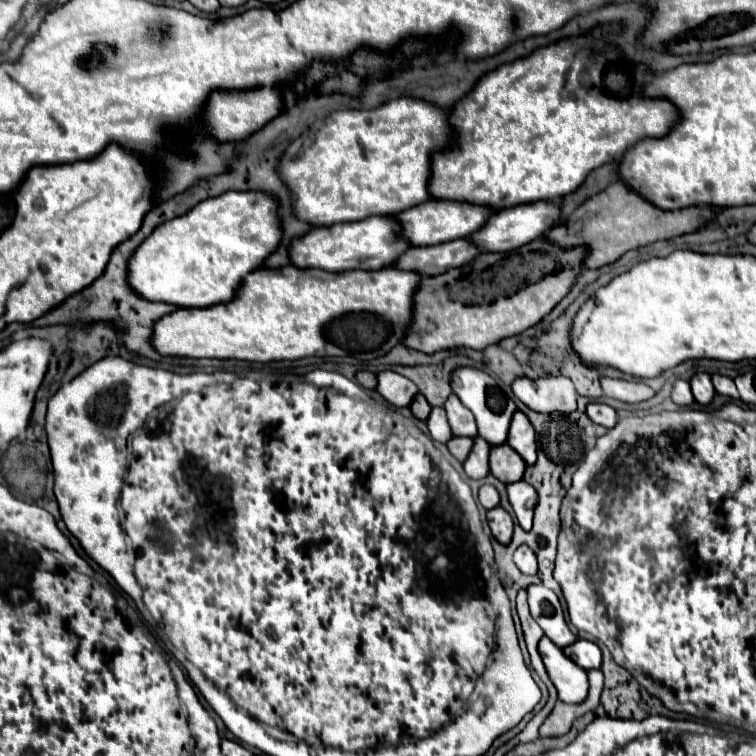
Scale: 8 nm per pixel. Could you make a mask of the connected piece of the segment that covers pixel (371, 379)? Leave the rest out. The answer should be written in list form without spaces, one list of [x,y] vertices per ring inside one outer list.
[[[358,371],[356,373],[356,381],[364,387],[364,389],[376,389],[376,375],[370,371]]]

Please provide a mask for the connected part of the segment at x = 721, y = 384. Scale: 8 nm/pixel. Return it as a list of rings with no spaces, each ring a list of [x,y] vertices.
[[[712,375],[712,383],[720,395],[726,395],[730,399],[738,399],[738,391],[736,391],[736,385],[732,379],[728,379],[724,375]]]

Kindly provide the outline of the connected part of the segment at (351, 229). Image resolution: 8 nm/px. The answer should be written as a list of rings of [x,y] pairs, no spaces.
[[[368,217],[356,223],[334,223],[330,227],[314,227],[312,231],[296,237],[288,247],[288,257],[300,269],[324,269],[340,273],[348,269],[376,271],[392,263],[400,251],[406,251],[406,241],[398,235],[398,223],[392,217]]]

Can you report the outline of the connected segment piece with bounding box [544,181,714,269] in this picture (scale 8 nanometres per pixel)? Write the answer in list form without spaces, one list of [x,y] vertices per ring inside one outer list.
[[[616,181],[608,185],[602,193],[586,199],[578,209],[574,209],[574,213],[564,223],[548,229],[544,233],[544,239],[562,249],[574,249],[574,247],[586,245],[590,253],[584,259],[582,267],[598,269],[606,263],[616,261],[630,249],[636,249],[660,239],[672,239],[688,231],[696,231],[696,227],[700,227],[700,223],[704,223],[704,219],[710,219],[712,215],[714,215],[712,207],[662,211],[658,207],[652,207],[646,199],[642,199],[634,191],[630,191],[622,181]]]

